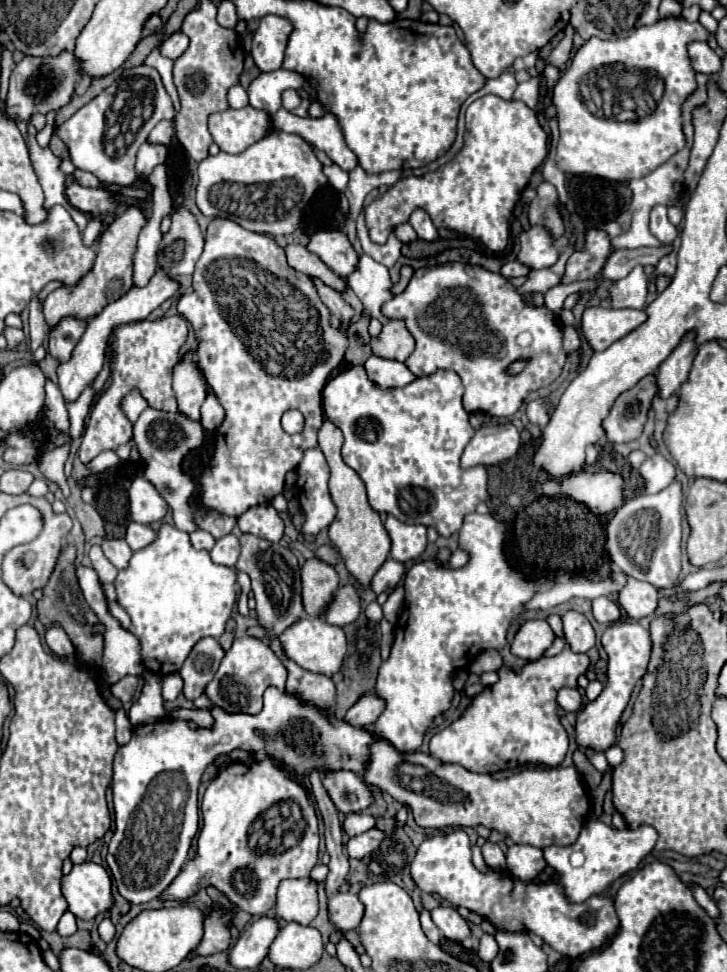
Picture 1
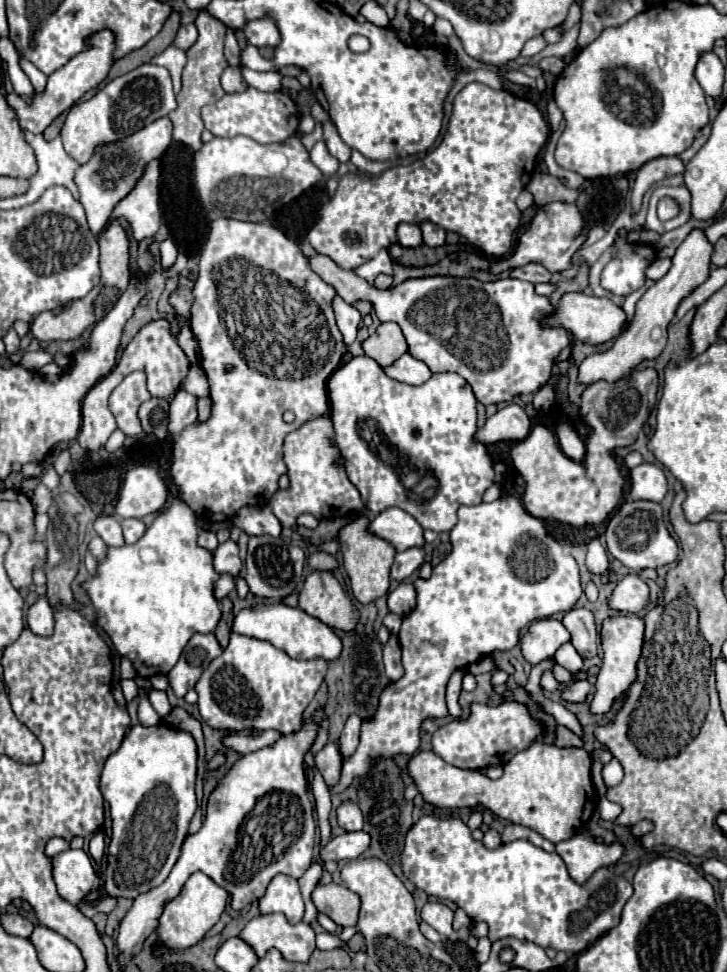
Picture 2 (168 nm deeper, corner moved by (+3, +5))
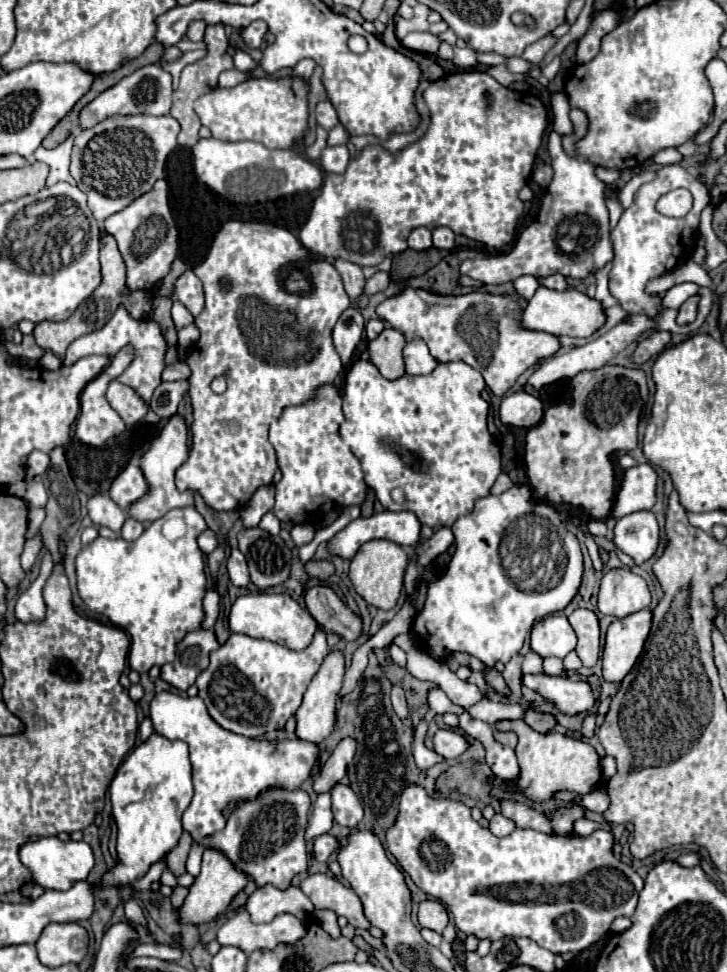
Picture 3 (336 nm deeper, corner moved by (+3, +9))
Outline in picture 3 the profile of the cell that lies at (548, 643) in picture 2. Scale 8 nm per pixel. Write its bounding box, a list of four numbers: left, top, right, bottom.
[530,613,576,659]

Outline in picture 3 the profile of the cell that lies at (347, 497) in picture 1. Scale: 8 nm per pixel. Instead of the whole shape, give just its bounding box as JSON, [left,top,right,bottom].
[350,541,408,609]

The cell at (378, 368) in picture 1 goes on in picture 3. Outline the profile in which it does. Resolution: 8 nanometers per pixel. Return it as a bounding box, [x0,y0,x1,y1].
[404,339,438,375]

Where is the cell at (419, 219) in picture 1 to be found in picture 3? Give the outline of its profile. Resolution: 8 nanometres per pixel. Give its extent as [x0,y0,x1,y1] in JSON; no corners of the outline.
[432,227,456,249]

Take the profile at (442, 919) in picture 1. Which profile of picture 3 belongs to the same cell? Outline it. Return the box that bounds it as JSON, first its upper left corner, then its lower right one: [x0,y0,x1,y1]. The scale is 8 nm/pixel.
[418,899,448,933]

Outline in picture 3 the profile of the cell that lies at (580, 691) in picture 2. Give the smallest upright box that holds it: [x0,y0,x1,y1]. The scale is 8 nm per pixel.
[522,675,594,715]

